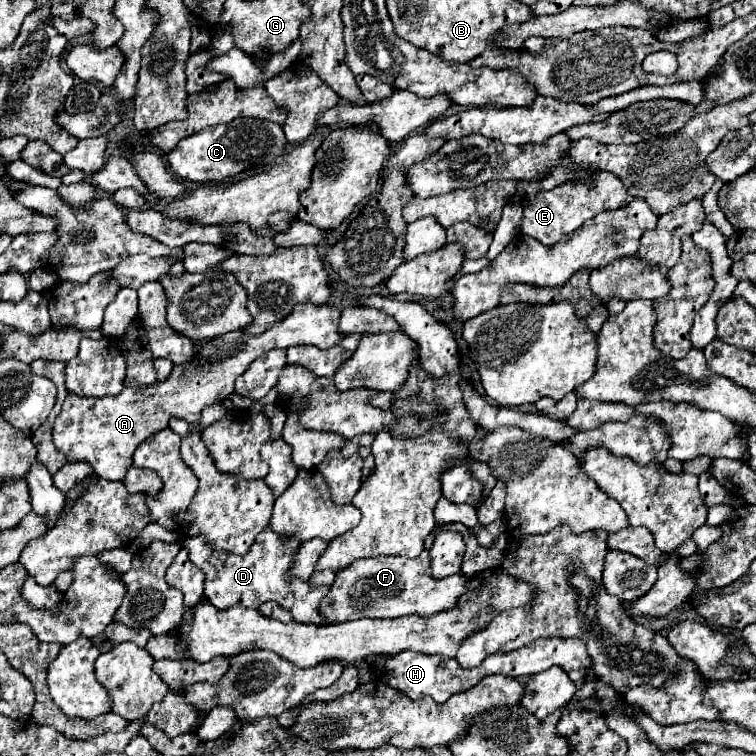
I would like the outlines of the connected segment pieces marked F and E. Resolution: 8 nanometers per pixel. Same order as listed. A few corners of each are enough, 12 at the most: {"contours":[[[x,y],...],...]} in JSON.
{"contours":[[[430,553],[336,573],[326,623],[428,617],[456,607],[462,573],[434,579]],[[610,171],[524,199],[522,233],[558,243],[634,197]]]}

